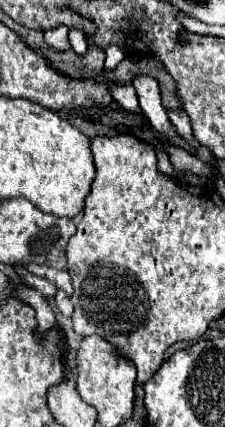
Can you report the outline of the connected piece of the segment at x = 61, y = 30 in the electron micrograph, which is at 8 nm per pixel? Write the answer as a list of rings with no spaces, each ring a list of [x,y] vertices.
[[[57,25],[49,31],[43,33],[45,37],[45,43],[55,49],[55,51],[69,51],[71,45],[69,45],[69,29],[65,25]]]

